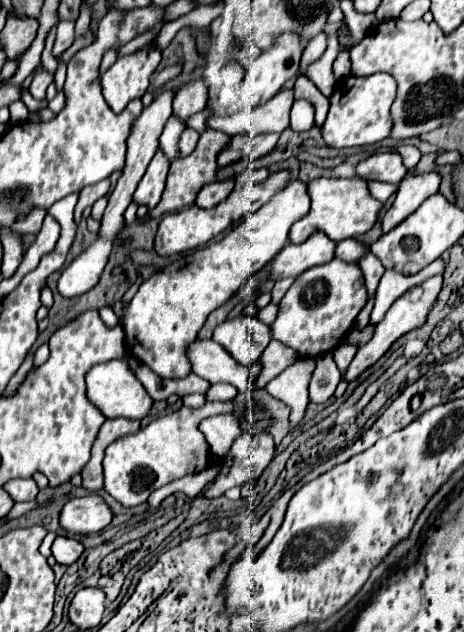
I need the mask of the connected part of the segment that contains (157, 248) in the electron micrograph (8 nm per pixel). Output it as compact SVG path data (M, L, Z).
M282 170L278 174L270 174L264 184L250 184L248 182L240 192L232 192L222 204L218 204L218 206L210 208L210 210L198 208L194 204L194 206L188 206L188 208L180 210L180 212L164 216L164 220L158 226L156 238L154 238L154 252L158 256L172 256L172 254L180 254L184 250L192 250L192 248L204 246L214 236L218 236L228 226L236 224L242 216L246 216L246 206L252 208L252 210L258 210L262 204L266 204L276 192L280 192L286 186L286 180L288 180L288 172Z

